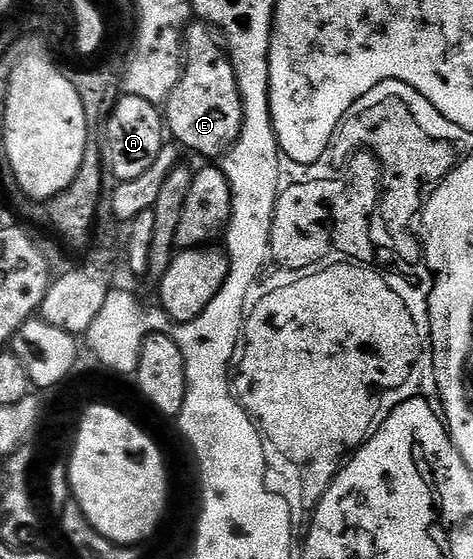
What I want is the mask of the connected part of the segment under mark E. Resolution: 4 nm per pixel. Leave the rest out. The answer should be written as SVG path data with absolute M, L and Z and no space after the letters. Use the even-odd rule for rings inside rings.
M202 20L192 21L185 31L183 75L165 103L165 126L170 137L172 134L184 151L192 150L203 160L222 159L239 138L243 127L243 105L233 64L220 39Z

